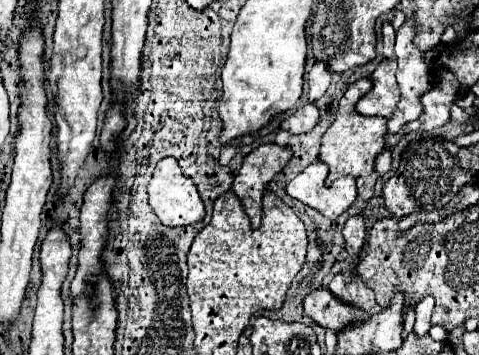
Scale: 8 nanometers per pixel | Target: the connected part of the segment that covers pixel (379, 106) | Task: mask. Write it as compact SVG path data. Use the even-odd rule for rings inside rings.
M385 22L383 24L383 44L385 44L385 58L375 68L371 82L373 88L357 102L357 112L363 116L385 116L391 118L397 104L399 104L399 86L397 86L397 64L391 58L391 48L395 44L395 28Z

